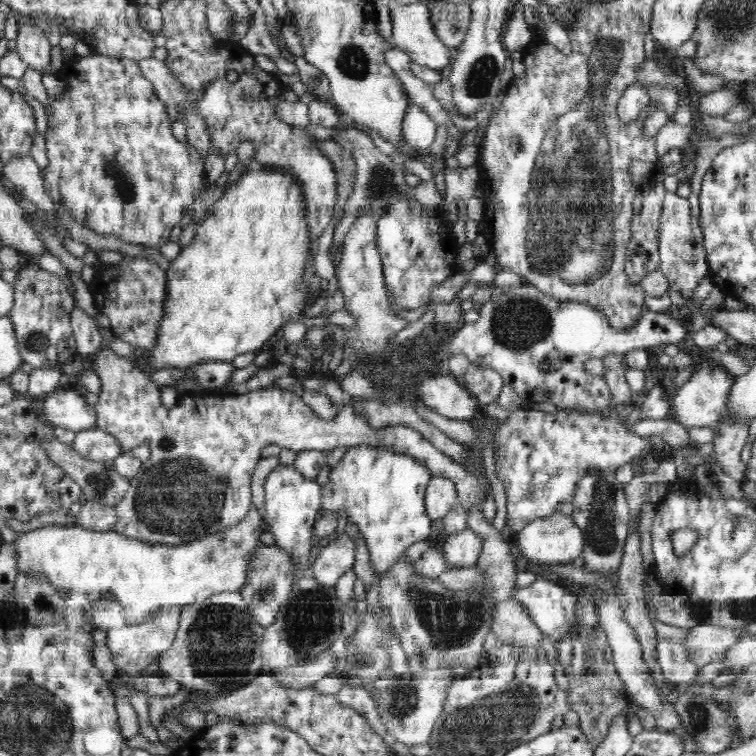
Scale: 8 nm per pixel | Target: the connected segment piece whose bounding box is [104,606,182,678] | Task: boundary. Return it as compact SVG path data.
M164 606L152 616L147 617L142 624L130 624L126 628L112 628L107 631L106 650L111 652L113 663L117 668L127 672L130 678L145 673L145 668L152 662L157 662L161 653L170 650L179 627L182 606Z

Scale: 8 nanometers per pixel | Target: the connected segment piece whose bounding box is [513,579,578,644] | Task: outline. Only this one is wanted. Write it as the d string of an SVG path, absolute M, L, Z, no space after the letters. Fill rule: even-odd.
M536 579L529 586L516 589L513 598L524 605L532 621L554 644L562 637L569 637L577 625L573 610L578 596L562 585Z

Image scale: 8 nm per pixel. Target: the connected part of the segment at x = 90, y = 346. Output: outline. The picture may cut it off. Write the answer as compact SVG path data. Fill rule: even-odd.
M77 305L72 313L71 327L76 339L77 352L82 358L100 352L102 335L91 316L84 313Z

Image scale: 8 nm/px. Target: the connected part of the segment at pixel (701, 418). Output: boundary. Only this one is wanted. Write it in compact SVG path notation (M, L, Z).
M702 362L696 366L694 376L675 392L672 398L672 414L684 427L705 428L722 420L725 400L733 386L733 377L722 366Z

